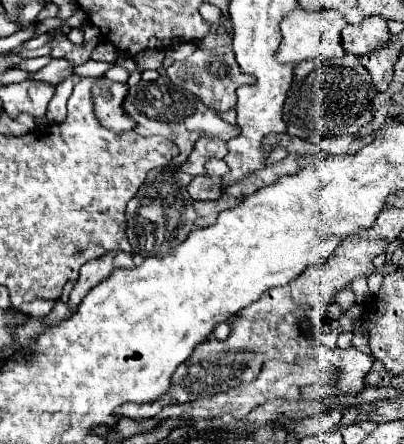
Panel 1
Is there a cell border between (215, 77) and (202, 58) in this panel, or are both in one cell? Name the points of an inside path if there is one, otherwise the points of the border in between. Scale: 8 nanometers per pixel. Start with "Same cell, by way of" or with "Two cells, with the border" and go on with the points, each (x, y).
Same cell, by way of (204, 72)

